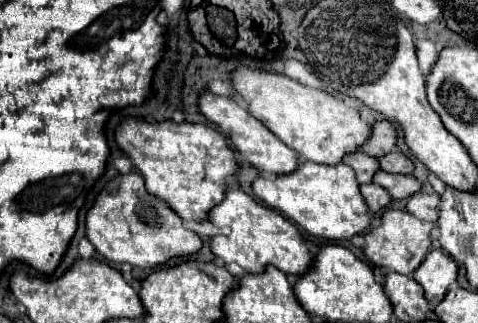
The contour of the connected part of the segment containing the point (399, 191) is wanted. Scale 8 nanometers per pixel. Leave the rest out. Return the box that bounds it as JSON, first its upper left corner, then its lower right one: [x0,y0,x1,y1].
[373,171,423,199]

